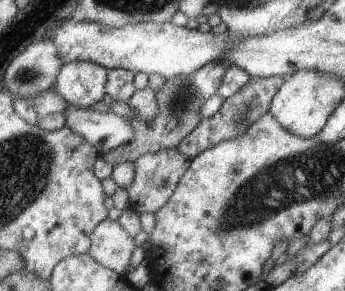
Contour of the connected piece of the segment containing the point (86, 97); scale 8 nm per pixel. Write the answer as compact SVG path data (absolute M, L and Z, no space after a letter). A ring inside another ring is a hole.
M84 61L67 62L59 70L53 89L71 107L96 108L107 92L107 77L108 69L100 65Z

